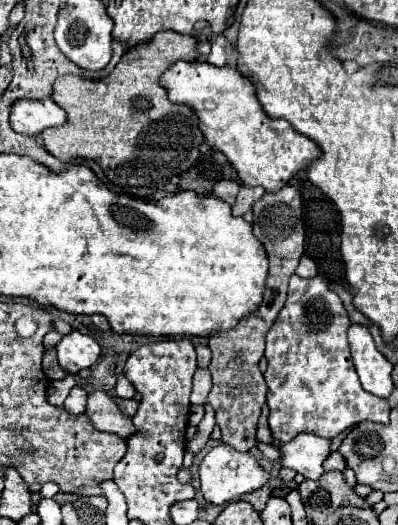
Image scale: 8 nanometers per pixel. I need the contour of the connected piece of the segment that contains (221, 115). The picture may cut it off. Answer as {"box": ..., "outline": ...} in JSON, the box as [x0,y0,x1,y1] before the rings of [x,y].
{"box":[160,60,320,192],"outline":[[[178,60],[176,66],[162,74],[160,86],[166,88],[170,102],[186,104],[198,114],[198,128],[206,142],[226,154],[244,186],[262,186],[266,192],[278,192],[294,174],[320,156],[316,142],[298,134],[286,120],[270,118],[262,110],[252,82],[232,66],[218,68],[202,60]]]}

